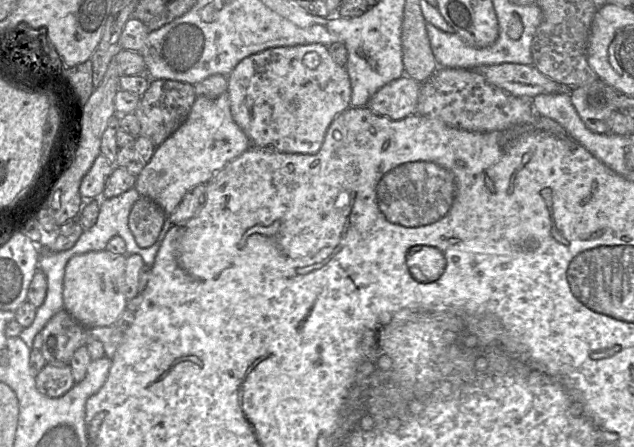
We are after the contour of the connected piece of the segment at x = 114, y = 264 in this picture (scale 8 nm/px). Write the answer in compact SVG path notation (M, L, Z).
M102 250L74 255L67 262L63 280L64 309L84 327L115 325L126 310L127 299L123 294L126 258L127 255Z

